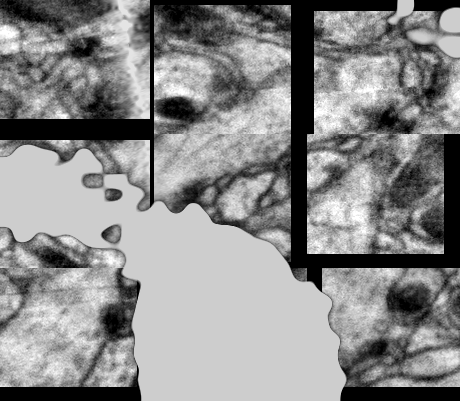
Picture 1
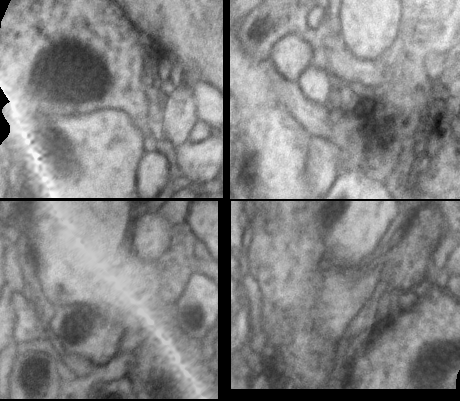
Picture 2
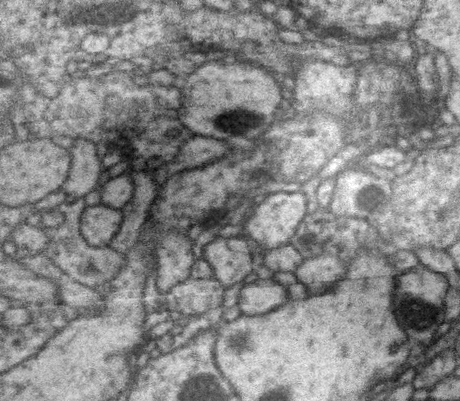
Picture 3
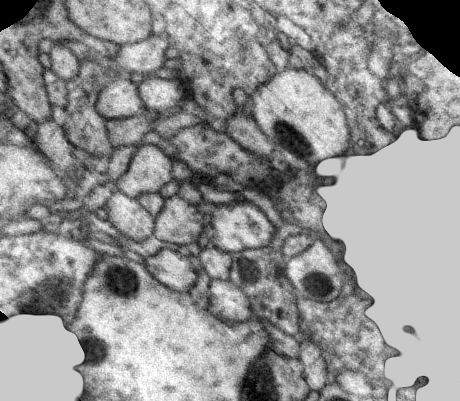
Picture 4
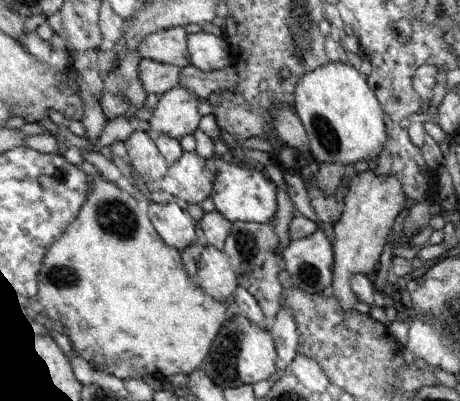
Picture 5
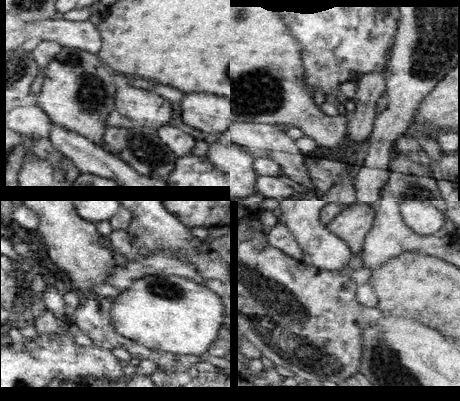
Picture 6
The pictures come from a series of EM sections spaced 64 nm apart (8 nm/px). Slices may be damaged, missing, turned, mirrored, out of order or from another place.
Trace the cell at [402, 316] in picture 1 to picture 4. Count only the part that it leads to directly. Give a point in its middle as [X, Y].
[275, 386]

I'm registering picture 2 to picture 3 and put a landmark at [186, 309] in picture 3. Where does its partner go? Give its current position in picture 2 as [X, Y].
[172, 101]

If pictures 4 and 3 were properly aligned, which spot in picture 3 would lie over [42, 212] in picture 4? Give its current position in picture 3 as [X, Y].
[134, 356]

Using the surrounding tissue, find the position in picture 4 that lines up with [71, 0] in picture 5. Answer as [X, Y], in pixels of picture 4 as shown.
[16, 83]

